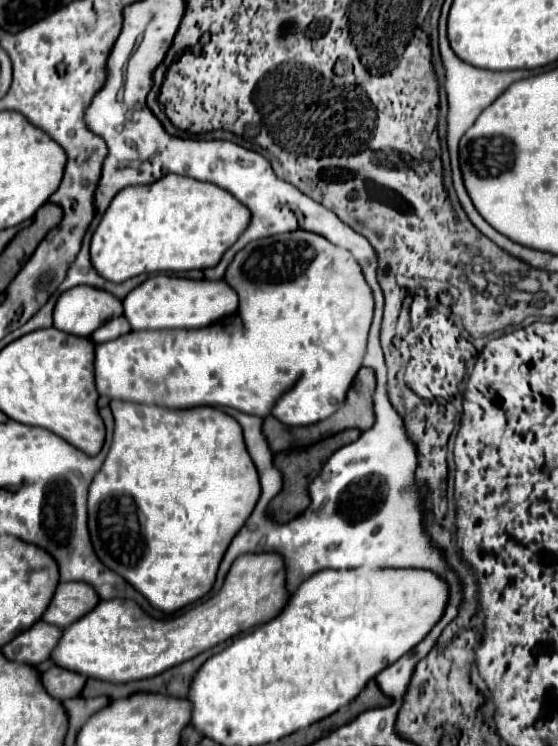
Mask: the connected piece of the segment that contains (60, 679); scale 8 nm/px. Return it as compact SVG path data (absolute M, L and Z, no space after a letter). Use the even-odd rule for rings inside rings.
M51 668L43 674L43 684L47 688L47 692L59 700L67 700L67 698L75 698L81 694L83 686L85 686L87 678L85 674L77 674L65 668Z

